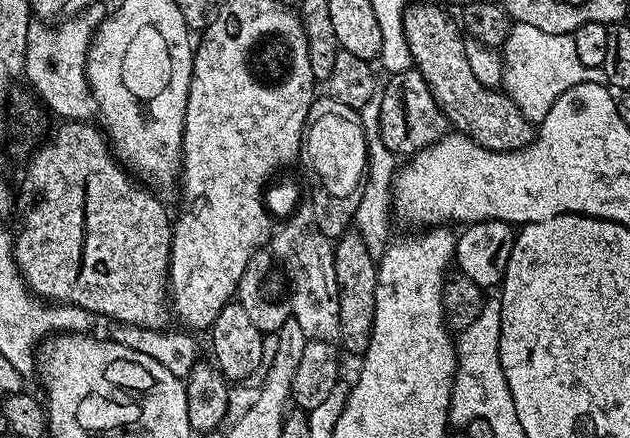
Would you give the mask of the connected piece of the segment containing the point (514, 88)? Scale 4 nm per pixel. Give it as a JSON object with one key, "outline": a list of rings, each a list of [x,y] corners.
{"outline":[[[514,22],[510,27],[510,35],[500,47],[502,56],[501,89],[529,122],[542,122],[556,100],[568,88],[581,82],[593,79],[596,71],[580,64],[576,56],[576,44],[568,34],[543,32],[541,28],[532,28],[532,24]]]}

